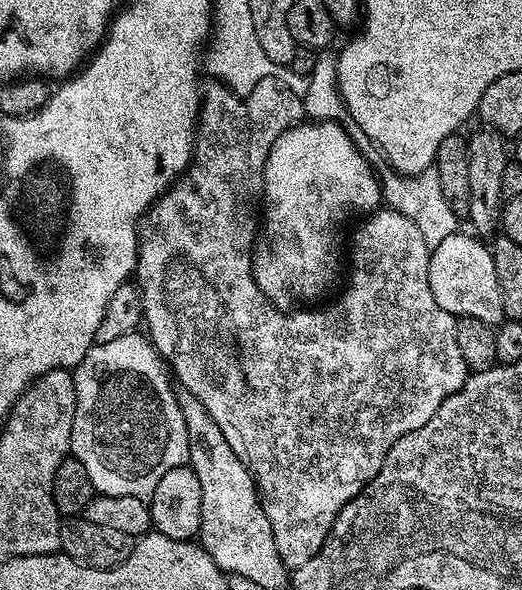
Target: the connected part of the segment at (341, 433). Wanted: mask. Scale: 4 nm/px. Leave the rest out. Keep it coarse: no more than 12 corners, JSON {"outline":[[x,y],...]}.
{"outline":[[201,91],[143,216],[146,334],[288,569],[469,374],[431,248],[376,209],[340,303],[253,273],[304,115]]}

